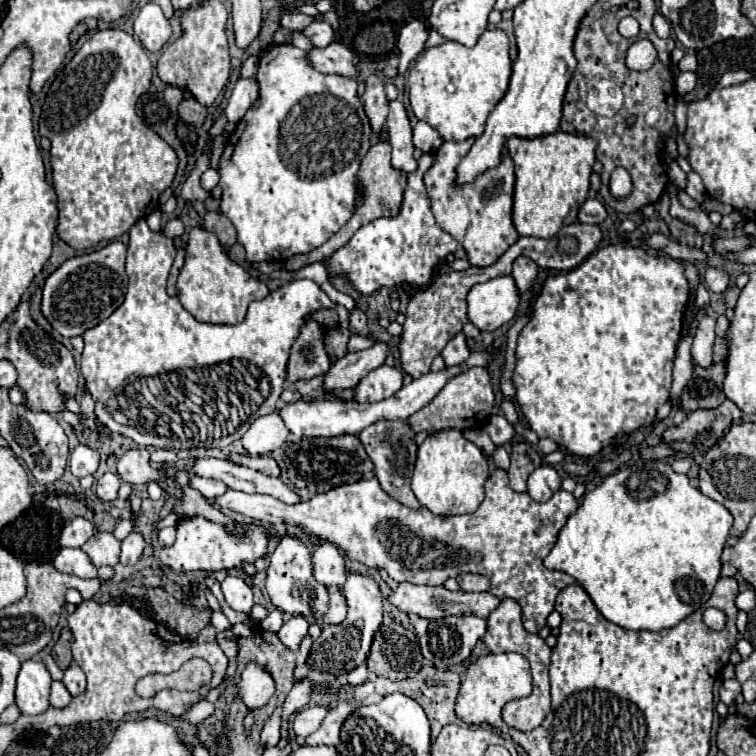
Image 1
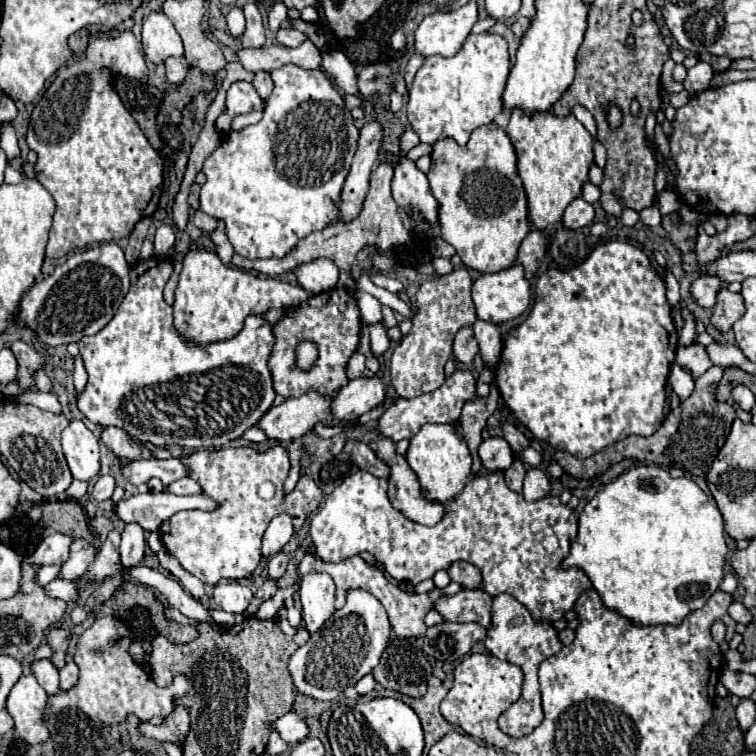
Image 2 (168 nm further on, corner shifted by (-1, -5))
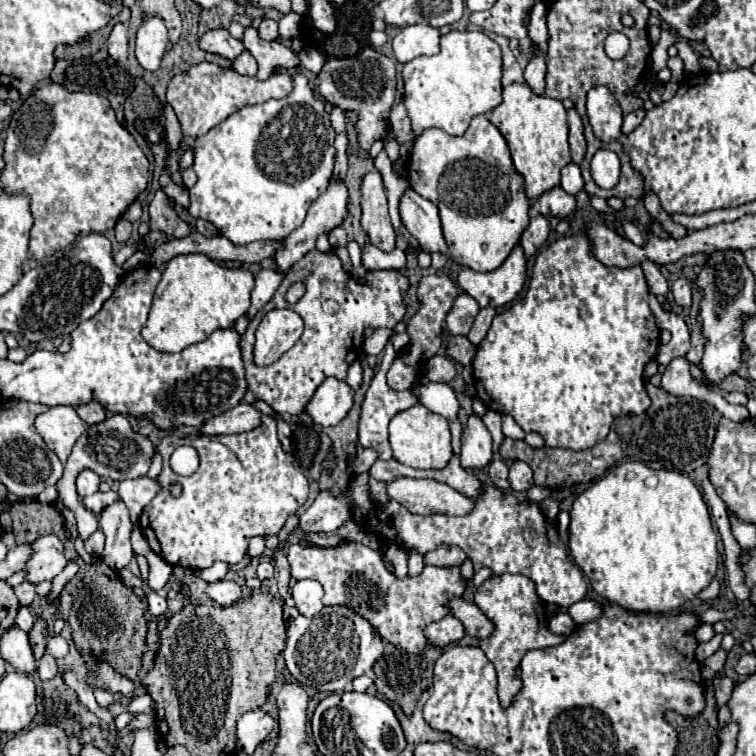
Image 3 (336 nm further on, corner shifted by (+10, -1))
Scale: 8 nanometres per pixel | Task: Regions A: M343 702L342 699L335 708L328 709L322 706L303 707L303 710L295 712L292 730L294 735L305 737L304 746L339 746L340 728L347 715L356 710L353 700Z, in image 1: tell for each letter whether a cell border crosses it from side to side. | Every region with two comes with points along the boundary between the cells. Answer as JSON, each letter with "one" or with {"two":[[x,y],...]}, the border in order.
{"A":{"two":[[329,709],[317,728],[312,733],[304,736]]}}

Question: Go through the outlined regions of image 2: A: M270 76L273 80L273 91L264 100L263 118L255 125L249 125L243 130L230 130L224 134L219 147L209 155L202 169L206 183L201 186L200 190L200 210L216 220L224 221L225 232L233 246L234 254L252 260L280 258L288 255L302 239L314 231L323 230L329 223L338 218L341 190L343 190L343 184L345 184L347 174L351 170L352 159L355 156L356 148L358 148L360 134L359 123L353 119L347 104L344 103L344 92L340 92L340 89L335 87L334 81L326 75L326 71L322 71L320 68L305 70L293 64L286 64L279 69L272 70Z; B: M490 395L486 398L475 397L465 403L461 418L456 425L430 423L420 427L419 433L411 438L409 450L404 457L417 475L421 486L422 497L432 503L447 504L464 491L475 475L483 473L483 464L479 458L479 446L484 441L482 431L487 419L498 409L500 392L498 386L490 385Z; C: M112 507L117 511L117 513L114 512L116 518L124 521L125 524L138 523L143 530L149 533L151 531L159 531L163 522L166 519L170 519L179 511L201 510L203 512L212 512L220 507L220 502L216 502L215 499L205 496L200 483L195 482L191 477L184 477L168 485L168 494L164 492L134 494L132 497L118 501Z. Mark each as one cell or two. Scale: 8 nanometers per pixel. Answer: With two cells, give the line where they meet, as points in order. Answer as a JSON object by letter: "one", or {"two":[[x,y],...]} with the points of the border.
{"A":"one","B":{"two":[[456,425],[457,432],[469,448],[472,456],[471,470],[475,474]]},"C":{"two":[[168,494],[185,495],[202,494]]}}

